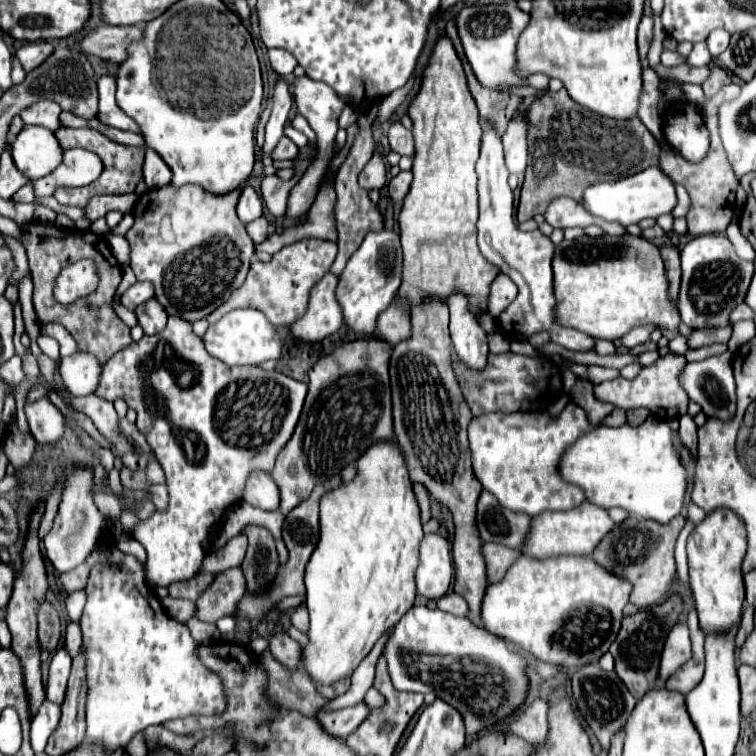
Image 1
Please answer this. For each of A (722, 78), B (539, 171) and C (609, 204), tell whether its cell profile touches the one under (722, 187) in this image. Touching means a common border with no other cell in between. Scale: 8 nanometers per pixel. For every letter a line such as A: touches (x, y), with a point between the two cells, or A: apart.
A: touches (720, 89)
B: touches (658, 153)
C: touches (665, 175)

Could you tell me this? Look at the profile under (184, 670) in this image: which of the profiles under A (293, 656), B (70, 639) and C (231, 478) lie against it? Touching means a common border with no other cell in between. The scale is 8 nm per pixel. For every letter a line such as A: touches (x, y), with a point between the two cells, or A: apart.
A: apart
B: touches (81, 632)
C: touches (149, 583)

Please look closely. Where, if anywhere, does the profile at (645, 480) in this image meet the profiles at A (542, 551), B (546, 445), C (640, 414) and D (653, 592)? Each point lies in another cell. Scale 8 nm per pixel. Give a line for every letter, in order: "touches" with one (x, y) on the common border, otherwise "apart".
A: touches (597, 505)
B: touches (569, 447)
C: touches (640, 423)
D: touches (654, 519)

